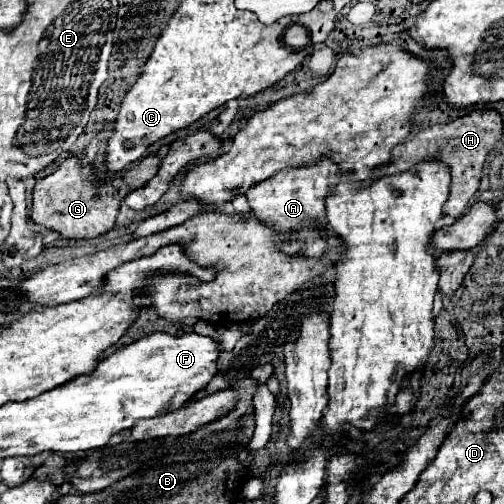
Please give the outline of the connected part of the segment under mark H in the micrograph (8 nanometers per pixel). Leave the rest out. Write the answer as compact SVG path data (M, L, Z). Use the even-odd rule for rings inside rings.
M475 109L475 111L469 111L463 117L447 123L447 125L431 125L431 127L419 129L415 133L415 137L411 137L409 141L405 141L403 145L395 145L393 151L391 151L389 167L375 169L373 179L381 177L381 175L389 175L389 173L407 171L419 161L437 157L437 159L445 161L451 167L451 177L453 177L451 193L449 193L449 199L445 203L445 215L459 217L467 211L469 201L475 197L475 193L479 189L479 183L481 183L483 165L485 165L489 153L501 141L501 137L503 137L503 119L501 119L501 115L495 109Z

